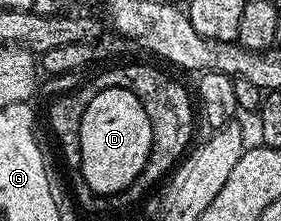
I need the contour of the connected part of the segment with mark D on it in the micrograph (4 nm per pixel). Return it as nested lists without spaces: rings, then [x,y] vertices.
[[[104,88],[97,92],[87,110],[81,115],[79,126],[81,143],[80,179],[91,186],[93,192],[110,196],[122,192],[143,170],[149,161],[149,151],[153,145],[151,122],[143,102],[131,90],[126,88]]]

